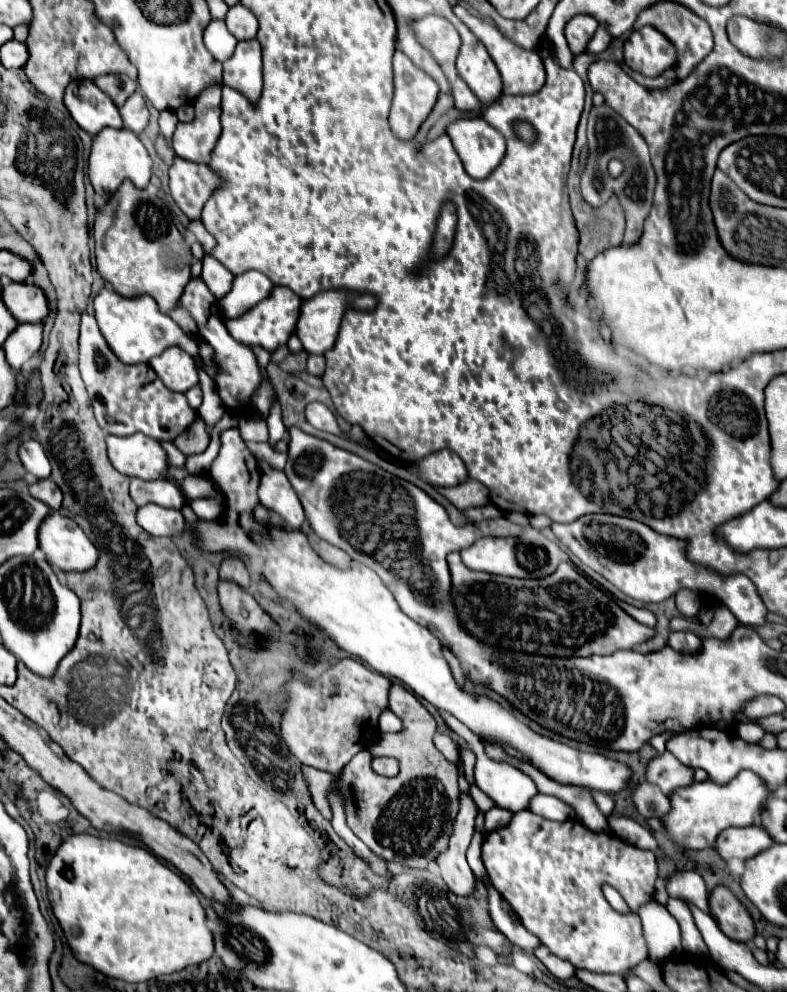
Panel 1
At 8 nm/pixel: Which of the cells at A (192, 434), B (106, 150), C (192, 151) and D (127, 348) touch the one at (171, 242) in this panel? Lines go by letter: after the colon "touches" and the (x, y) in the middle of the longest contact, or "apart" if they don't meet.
A: apart
B: touches (131, 183)
C: apart
D: touches (138, 295)

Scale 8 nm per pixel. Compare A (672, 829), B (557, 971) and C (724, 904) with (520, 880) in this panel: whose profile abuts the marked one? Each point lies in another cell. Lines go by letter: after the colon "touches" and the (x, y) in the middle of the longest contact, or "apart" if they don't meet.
A: apart
B: touches (558, 956)
C: apart

